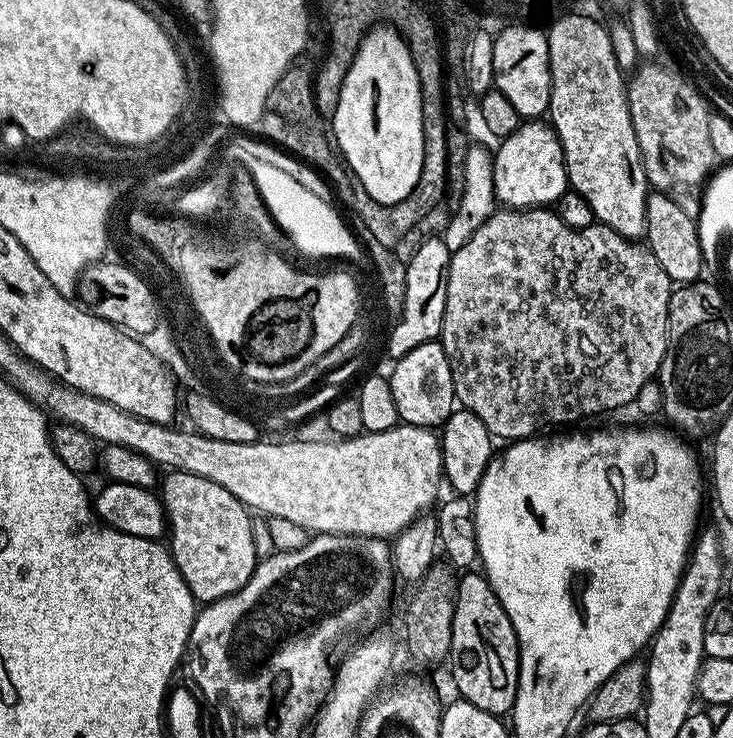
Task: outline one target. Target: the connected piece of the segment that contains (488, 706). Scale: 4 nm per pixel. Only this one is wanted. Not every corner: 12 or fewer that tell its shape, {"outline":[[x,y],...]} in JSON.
{"outline":[[476,572],[456,585],[446,664],[459,699],[504,718],[520,644]]}

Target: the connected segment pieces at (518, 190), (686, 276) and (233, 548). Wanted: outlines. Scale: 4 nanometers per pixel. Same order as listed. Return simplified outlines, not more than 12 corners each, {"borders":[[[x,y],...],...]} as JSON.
{"borders":[[[524,122],[492,157],[505,209],[552,206],[569,191],[564,147]],[[664,190],[646,202],[646,247],[672,281],[706,267],[697,221]],[[169,471],[158,495],[170,551],[197,602],[256,569],[249,509]]]}

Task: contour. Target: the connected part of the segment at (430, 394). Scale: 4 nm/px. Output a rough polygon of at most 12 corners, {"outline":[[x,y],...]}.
{"outline":[[439,342],[395,361],[401,421],[439,429],[457,403]]}

